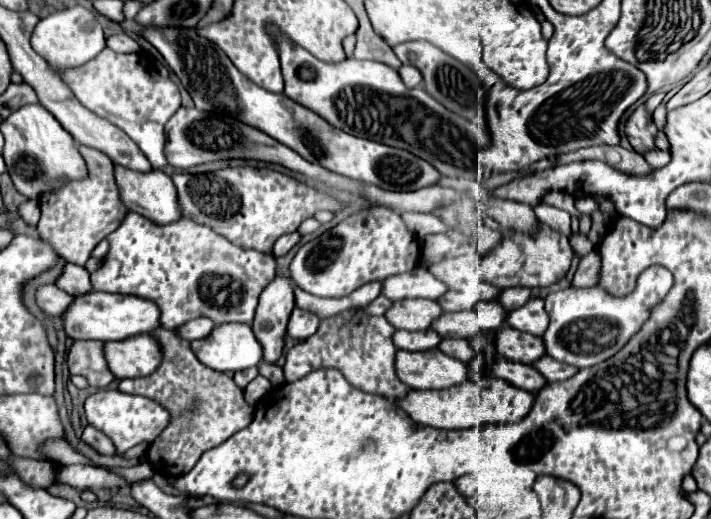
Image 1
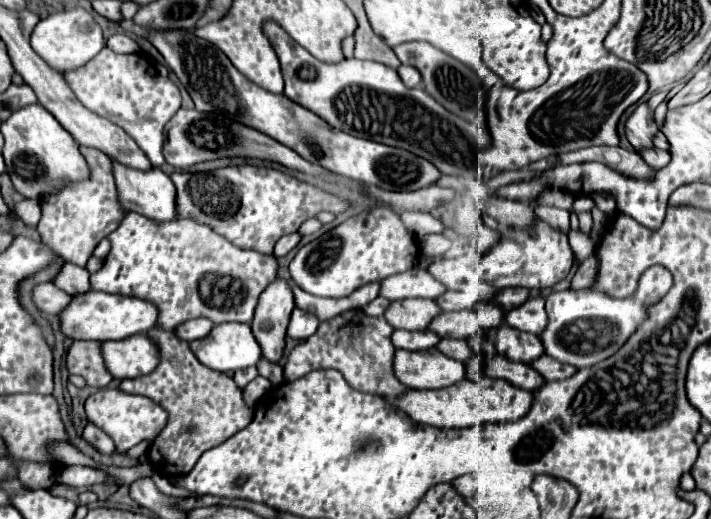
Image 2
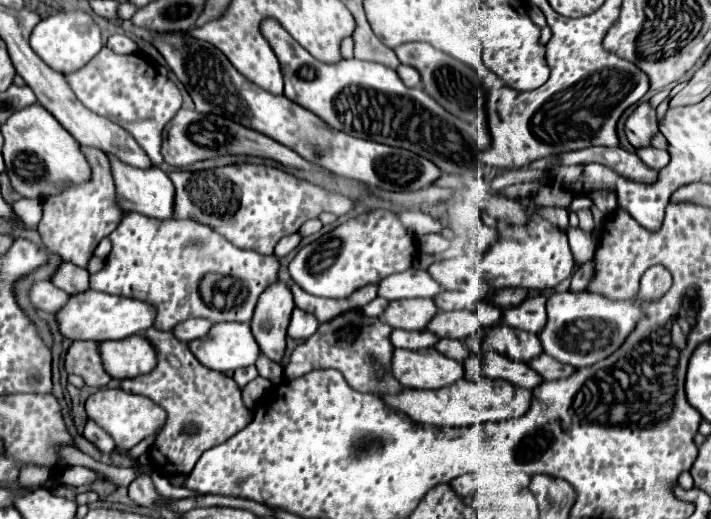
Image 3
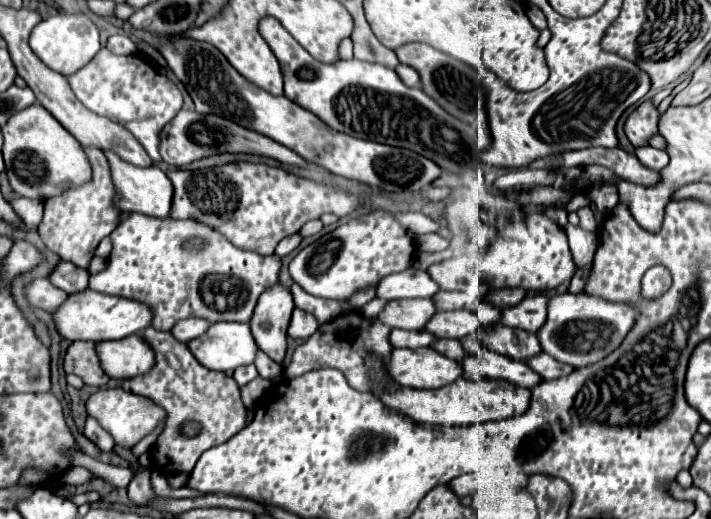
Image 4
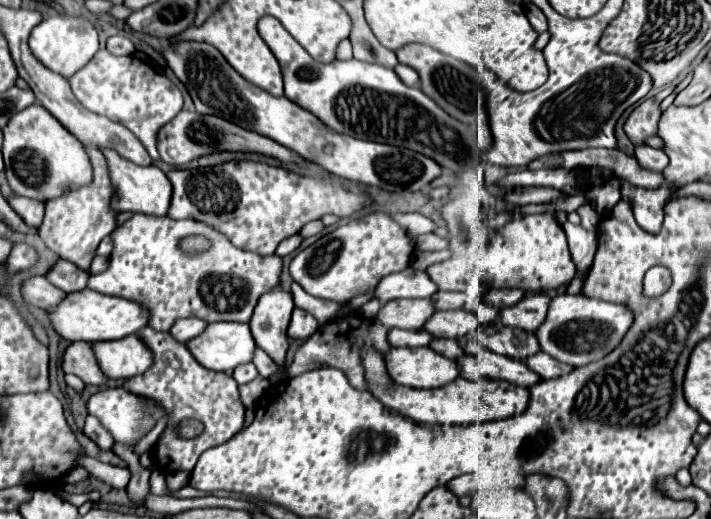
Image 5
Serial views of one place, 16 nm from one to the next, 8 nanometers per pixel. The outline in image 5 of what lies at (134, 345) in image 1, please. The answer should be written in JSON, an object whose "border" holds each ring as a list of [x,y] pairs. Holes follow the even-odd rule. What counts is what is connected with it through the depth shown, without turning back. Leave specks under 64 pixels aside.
{"border":[[[132,334],[120,340],[106,340],[92,344],[92,352],[96,356],[98,368],[106,378],[122,378],[128,380],[132,376],[144,374],[152,364],[152,356],[142,340]]]}

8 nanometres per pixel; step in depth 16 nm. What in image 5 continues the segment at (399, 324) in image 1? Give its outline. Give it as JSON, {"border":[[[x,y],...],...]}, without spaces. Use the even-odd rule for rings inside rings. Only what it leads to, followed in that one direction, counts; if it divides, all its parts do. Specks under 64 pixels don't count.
{"border":[[[392,300],[382,304],[376,320],[388,328],[420,330],[432,312],[434,308],[428,300]]]}

